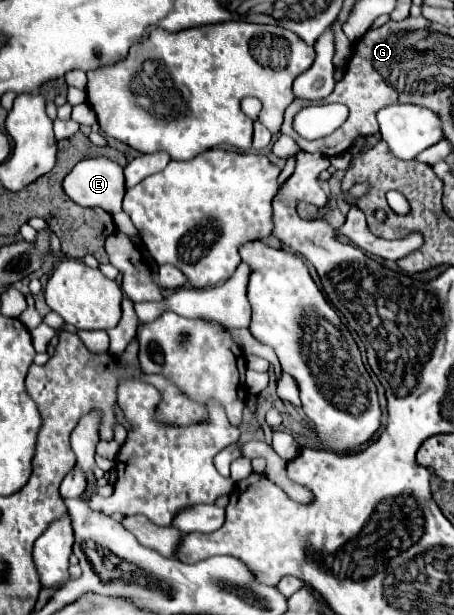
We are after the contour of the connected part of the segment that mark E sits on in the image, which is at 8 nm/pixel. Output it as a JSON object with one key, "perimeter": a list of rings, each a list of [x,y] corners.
{"perimeter":[[[107,157],[83,159],[63,181],[65,193],[81,207],[101,207],[115,215],[125,195],[123,167]]]}

